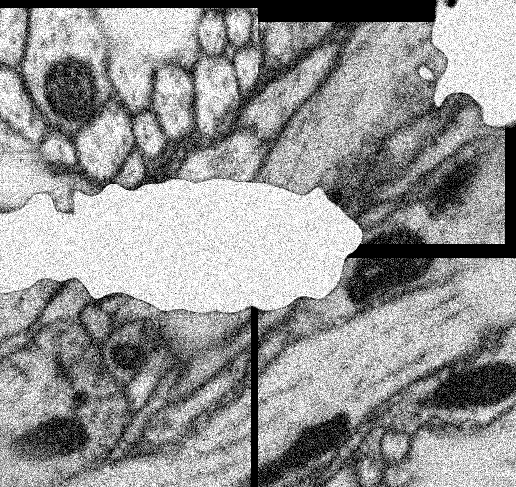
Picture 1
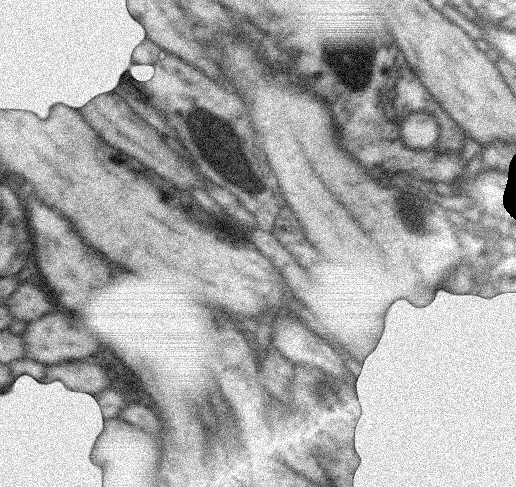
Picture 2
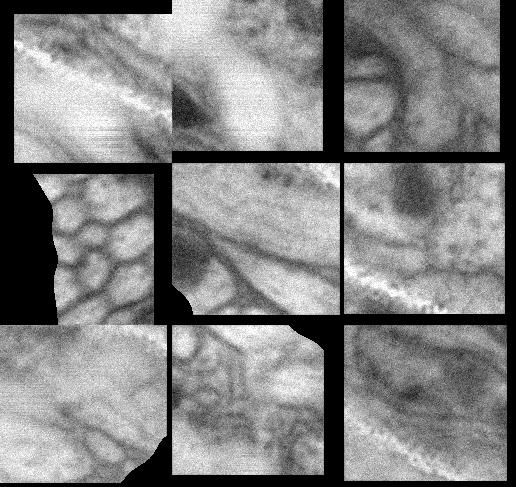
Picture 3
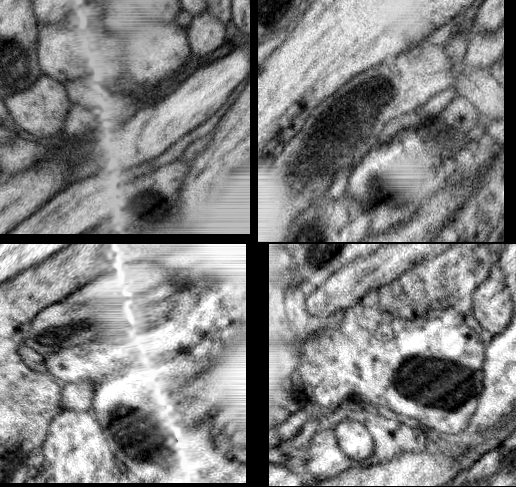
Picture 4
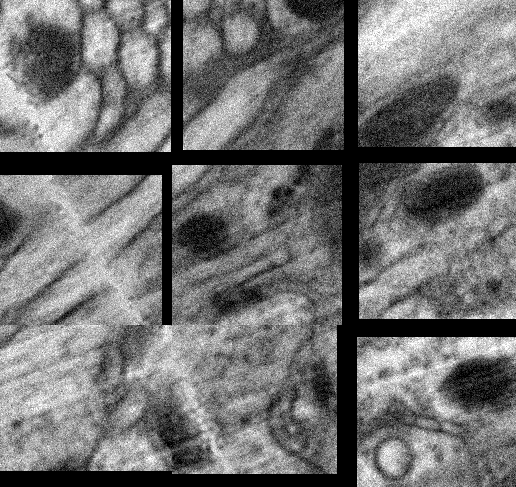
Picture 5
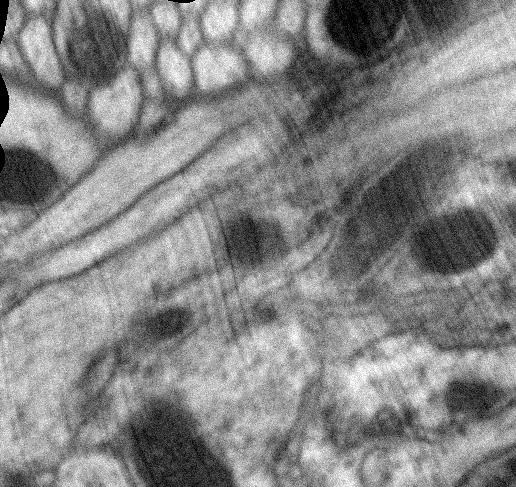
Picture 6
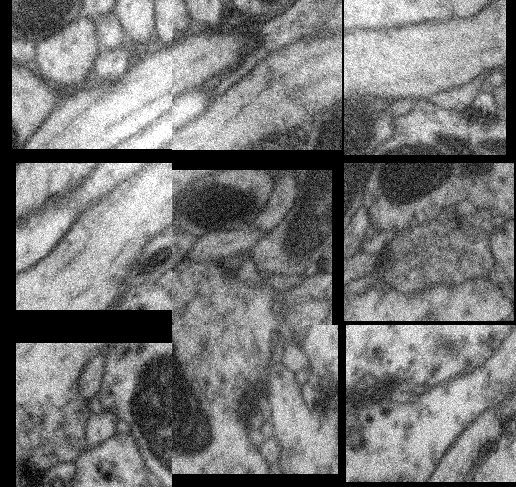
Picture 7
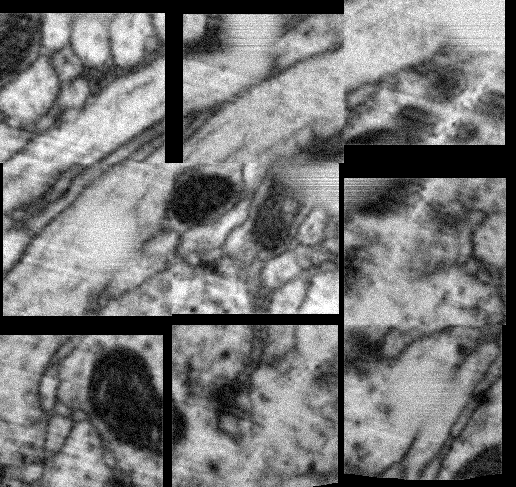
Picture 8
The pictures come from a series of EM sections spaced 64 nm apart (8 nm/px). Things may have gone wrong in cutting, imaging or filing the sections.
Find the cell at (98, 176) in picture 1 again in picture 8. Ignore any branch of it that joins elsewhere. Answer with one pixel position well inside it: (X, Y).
(29, 95)

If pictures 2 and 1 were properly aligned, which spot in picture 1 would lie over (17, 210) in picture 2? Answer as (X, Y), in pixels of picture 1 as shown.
(313, 44)

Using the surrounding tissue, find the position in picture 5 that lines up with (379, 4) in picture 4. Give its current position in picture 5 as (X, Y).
(446, 2)

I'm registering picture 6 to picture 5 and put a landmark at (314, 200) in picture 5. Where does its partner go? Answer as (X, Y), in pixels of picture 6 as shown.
(349, 232)

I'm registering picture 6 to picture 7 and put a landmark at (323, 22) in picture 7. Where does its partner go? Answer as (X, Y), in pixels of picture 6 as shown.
(408, 81)

